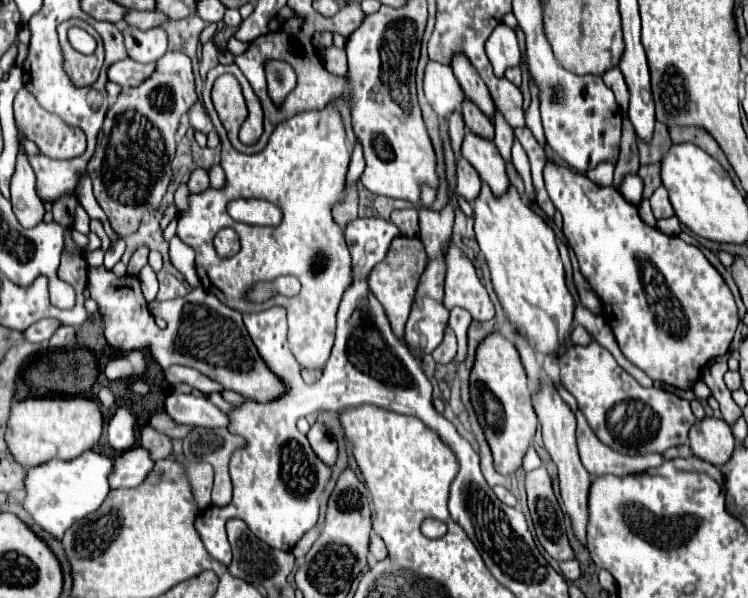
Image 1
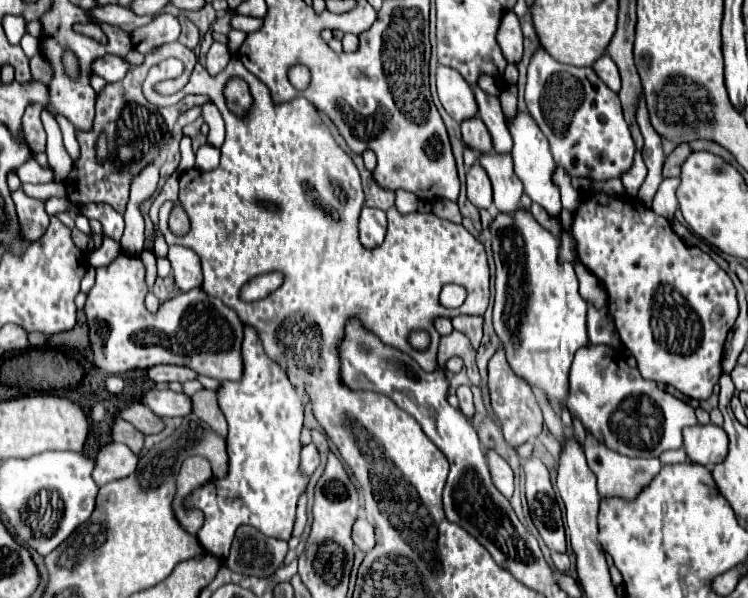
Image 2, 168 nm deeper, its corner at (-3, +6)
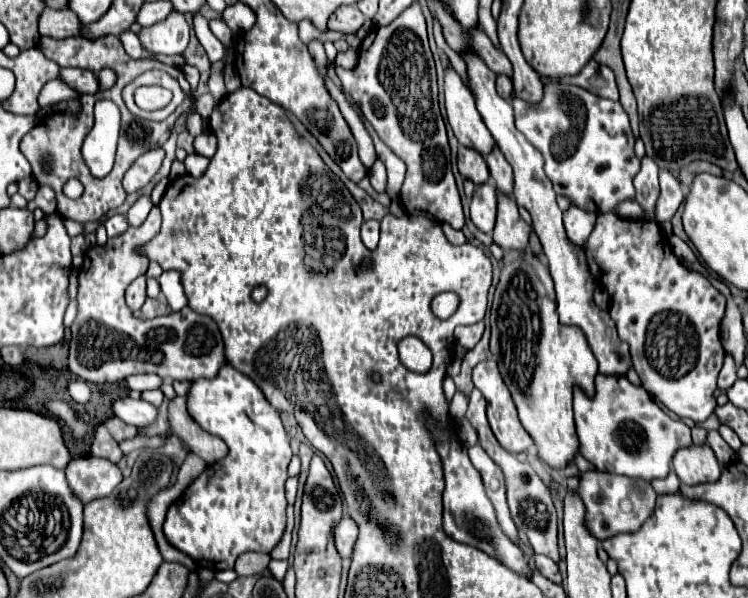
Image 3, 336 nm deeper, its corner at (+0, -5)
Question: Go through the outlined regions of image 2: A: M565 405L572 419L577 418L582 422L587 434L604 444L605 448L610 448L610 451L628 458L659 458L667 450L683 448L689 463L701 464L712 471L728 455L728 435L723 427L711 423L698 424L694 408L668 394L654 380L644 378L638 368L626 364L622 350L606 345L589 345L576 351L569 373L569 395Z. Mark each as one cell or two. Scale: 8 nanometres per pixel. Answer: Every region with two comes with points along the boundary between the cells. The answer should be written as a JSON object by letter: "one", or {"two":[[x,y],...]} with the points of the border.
{"A":{"two":[[697,424],[687,426],[681,432],[683,447]]}}

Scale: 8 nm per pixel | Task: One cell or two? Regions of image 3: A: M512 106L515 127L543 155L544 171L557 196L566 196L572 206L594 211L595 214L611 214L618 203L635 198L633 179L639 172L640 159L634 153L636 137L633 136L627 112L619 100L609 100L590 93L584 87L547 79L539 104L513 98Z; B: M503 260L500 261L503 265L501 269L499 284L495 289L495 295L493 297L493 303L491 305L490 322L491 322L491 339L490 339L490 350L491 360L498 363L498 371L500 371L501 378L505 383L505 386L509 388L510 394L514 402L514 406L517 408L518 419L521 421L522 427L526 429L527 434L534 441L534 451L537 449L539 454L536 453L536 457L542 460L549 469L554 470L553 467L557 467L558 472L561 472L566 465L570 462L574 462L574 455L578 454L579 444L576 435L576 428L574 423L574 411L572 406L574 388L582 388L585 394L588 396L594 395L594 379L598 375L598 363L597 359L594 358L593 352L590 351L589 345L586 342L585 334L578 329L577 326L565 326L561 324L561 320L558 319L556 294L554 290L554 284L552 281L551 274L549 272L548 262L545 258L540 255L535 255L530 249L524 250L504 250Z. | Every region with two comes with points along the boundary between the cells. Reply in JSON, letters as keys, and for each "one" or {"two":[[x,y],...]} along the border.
{"A":"one","B":"one"}

